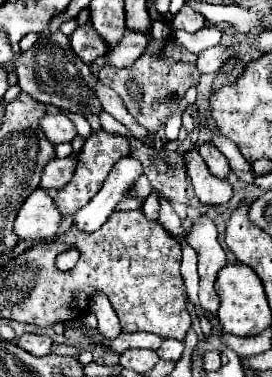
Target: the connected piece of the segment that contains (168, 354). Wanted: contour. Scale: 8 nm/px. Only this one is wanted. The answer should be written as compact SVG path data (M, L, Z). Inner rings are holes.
M165 339L163 345L157 349L159 357L165 361L177 361L183 355L183 343L179 343L177 339Z

